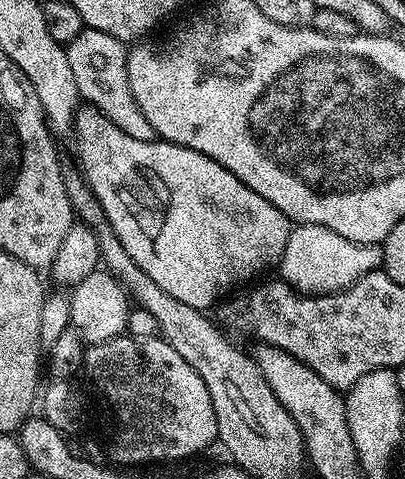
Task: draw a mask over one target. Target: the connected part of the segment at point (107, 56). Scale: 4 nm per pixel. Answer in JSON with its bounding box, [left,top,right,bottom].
[65,28,155,140]

